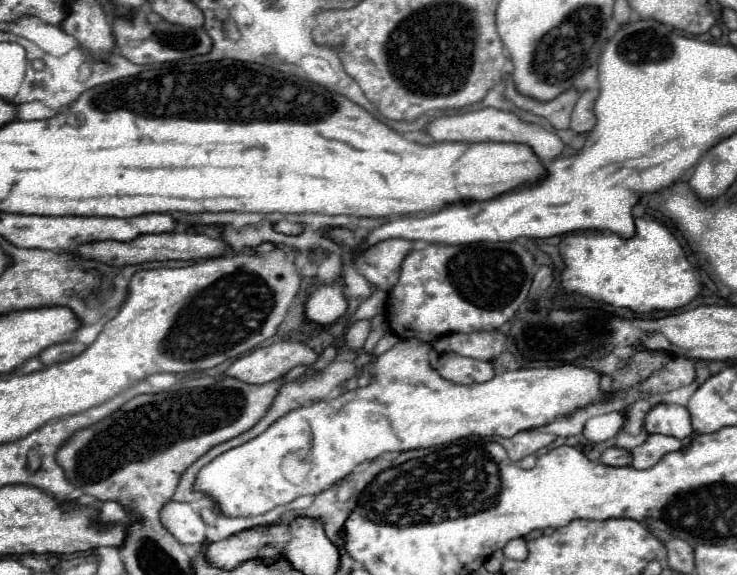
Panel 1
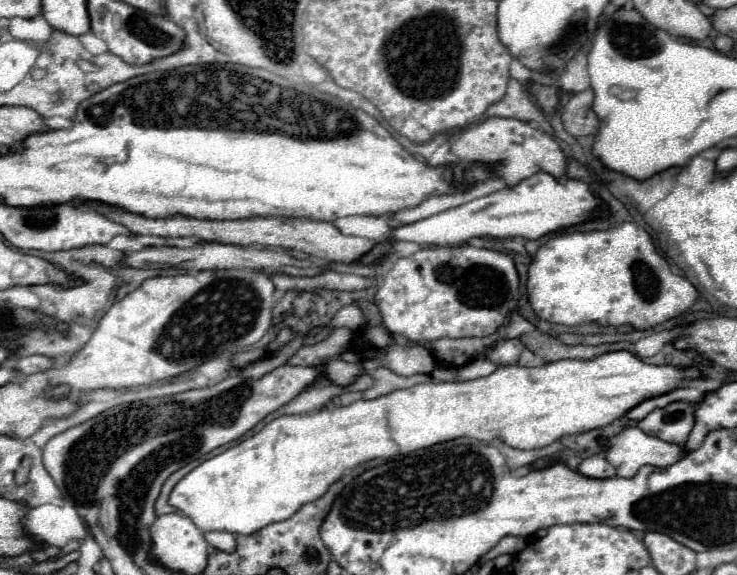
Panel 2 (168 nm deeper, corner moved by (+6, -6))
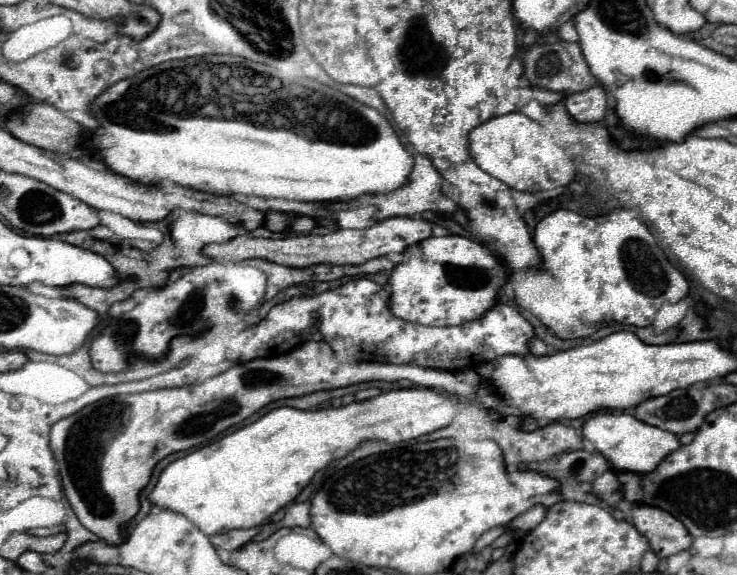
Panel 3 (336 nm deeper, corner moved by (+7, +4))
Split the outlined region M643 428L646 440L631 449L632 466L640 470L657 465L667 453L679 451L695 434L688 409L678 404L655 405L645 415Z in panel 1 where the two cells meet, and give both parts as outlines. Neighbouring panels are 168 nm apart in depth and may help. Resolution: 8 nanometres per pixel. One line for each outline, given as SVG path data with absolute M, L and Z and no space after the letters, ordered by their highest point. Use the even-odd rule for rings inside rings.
M678 404L655 405L645 415L643 428L648 435L667 435L681 442L687 442L695 434L688 409Z
M646 435L646 440L642 445L631 449L632 466L635 469L649 469L653 465L657 465L660 459L674 451L679 451L685 442L675 437L667 435Z

